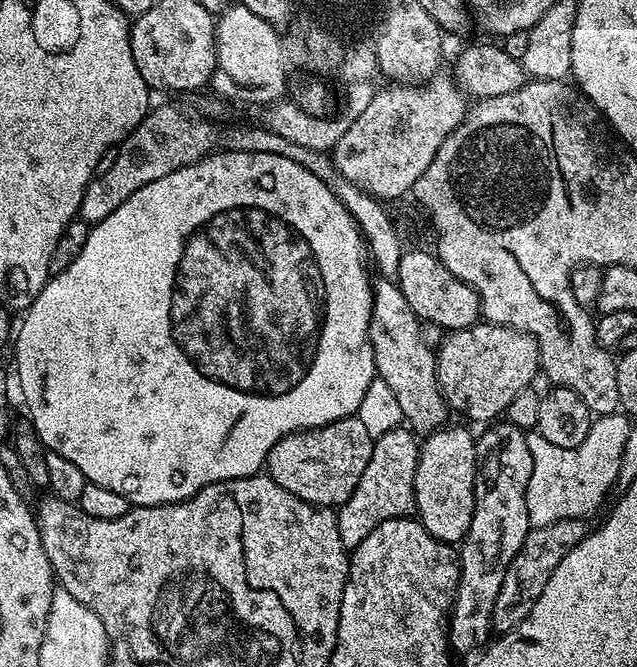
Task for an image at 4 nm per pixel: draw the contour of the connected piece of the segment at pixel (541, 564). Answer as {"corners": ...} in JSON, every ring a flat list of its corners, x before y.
{"corners":[[577,518,559,520,550,526,541,528,529,527,518,554,514,554,514,558,502,578,502,590,498,590,498,598,494,598,493,633,503,634,515,630,530,614,530,610,534,610,534,602,538,602,542,590,546,590,546,582,550,582,550,574,554,574,558,562,562,562,562,558,566,558,570,549,583,536,588,535,590,528,584,523,583,519]]}

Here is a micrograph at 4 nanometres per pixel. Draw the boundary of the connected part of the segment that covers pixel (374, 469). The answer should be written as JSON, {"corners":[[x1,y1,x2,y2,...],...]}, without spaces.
{"corners":[[401,426,386,430,386,434,375,437,372,441,370,462,354,486,354,494,346,503,339,505,336,512,338,534,342,537,342,546,349,550,360,545,362,538,370,534,382,522,408,518,416,510,416,491,414,474,418,470,420,444,417,437,407,427]]}

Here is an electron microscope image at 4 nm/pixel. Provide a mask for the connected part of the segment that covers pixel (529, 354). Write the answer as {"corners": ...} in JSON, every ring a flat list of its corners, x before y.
{"corners":[[477,322,469,328,457,328,449,331,441,342,436,352,436,377,440,392,444,395,444,401,448,403,453,413,461,412,472,420,484,420,492,422,499,414,507,413,514,394,518,390,529,387,532,379,540,372,540,351,529,332,523,332,517,328,507,328,504,324,489,324]]}

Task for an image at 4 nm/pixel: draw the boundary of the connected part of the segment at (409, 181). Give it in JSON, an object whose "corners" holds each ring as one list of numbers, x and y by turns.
{"corners":[[437,74,427,82,396,82,390,87,373,91,370,106,358,114,358,118,350,121,346,134,336,147,331,149,333,162,338,170,357,187,367,190,372,196,383,201,394,200,415,189,418,178,434,160,434,154,440,149,444,139,459,126,466,111,465,93,455,79]]}

